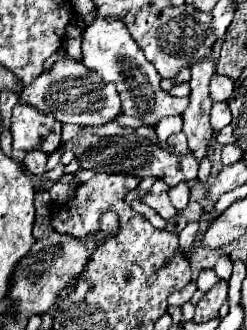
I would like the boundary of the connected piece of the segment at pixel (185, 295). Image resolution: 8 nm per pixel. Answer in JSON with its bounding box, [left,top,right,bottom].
[168,281,196,307]

